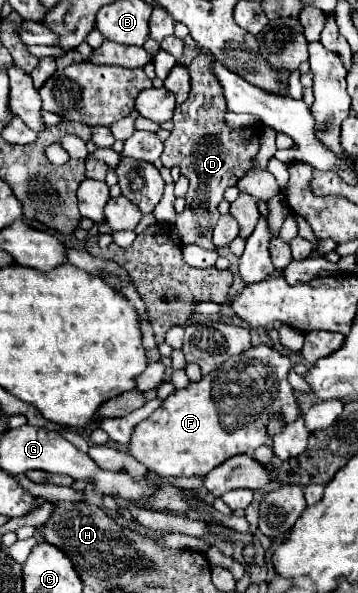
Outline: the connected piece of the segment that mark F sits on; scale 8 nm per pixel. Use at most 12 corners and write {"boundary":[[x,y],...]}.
{"boundary":[[263,344],[169,394],[127,454],[205,476],[301,416]]}

